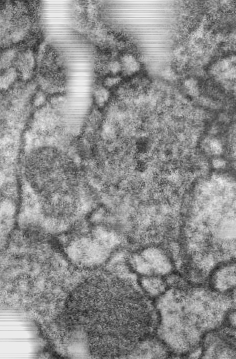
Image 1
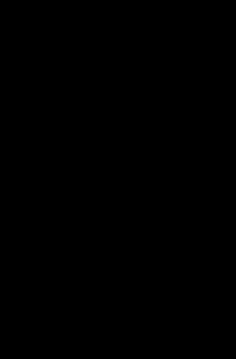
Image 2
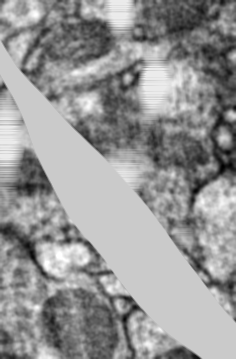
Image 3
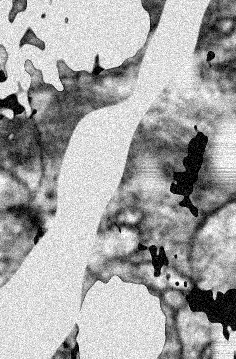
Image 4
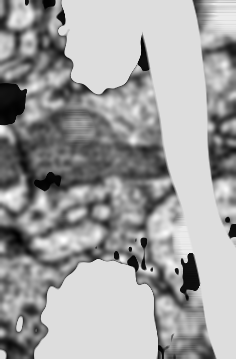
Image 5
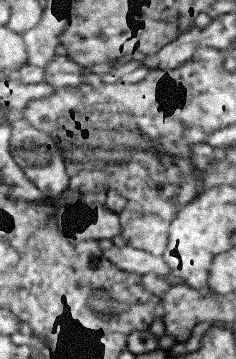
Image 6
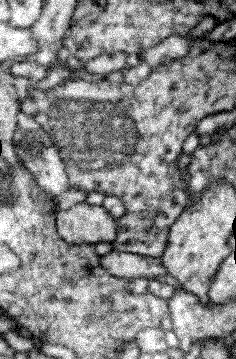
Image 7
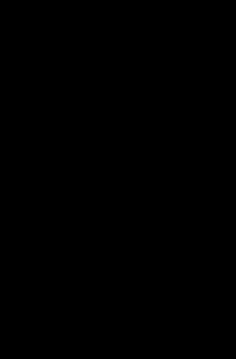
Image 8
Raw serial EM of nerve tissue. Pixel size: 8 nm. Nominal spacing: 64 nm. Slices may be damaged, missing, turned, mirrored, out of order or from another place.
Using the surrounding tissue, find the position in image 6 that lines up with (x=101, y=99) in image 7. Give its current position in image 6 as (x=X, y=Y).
(x=103, y=98)

